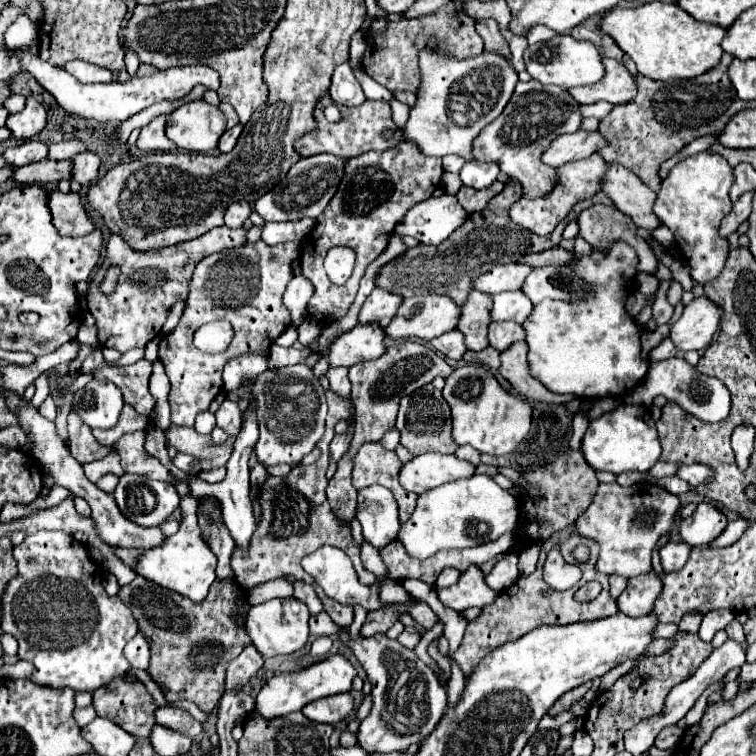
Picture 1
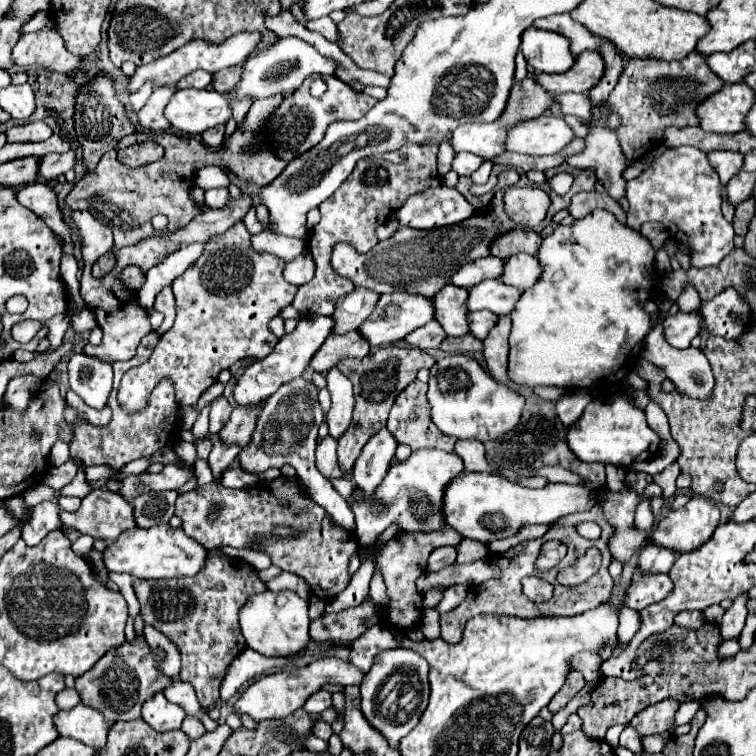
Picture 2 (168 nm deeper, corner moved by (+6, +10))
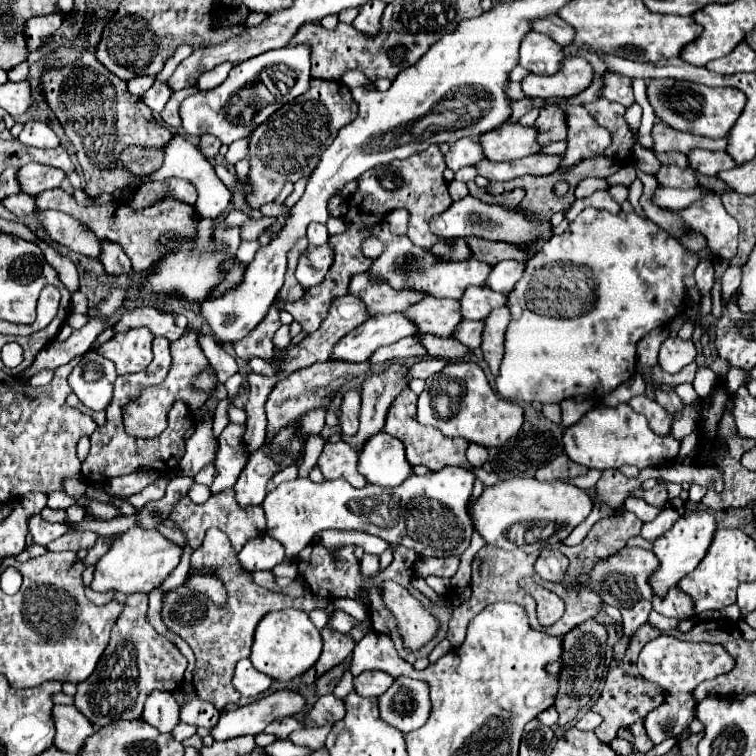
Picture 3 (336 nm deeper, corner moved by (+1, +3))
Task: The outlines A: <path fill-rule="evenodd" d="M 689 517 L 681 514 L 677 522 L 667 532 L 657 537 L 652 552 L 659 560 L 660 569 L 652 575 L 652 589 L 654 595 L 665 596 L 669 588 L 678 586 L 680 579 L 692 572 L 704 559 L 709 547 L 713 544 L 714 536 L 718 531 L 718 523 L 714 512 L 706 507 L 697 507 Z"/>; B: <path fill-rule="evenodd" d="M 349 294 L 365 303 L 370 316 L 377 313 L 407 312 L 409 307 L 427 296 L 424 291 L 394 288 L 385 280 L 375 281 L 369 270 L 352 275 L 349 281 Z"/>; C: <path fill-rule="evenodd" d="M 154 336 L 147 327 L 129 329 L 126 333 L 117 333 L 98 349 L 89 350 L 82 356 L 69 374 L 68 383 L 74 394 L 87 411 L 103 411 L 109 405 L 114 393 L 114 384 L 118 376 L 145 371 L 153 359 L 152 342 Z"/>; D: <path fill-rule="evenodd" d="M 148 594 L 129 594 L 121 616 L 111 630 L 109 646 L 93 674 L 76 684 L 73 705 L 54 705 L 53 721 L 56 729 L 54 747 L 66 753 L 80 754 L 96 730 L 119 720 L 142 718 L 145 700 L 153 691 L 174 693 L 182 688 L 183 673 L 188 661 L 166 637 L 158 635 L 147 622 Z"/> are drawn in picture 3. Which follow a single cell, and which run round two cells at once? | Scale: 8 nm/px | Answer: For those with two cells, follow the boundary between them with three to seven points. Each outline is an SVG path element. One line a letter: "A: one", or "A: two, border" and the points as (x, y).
A: one
B: one
C: two, border (93, 350), (110, 360), (118, 375)
D: two, border (74, 704), (85, 717), (96, 729)

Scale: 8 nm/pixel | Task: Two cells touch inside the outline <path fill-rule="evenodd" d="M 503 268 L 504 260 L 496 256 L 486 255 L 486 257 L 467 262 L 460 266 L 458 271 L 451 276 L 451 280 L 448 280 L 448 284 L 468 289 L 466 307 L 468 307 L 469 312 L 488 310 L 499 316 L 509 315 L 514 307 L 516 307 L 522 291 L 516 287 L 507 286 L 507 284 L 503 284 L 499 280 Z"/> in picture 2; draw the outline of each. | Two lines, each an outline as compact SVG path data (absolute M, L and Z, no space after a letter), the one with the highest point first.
M486 255L472 262L460 266L456 273L453 273L448 284L464 289L469 289L482 280L499 279L504 268L504 260L496 256Z
M499 279L482 280L468 289L466 307L469 312L488 310L496 315L509 315L522 294L518 288L507 286Z

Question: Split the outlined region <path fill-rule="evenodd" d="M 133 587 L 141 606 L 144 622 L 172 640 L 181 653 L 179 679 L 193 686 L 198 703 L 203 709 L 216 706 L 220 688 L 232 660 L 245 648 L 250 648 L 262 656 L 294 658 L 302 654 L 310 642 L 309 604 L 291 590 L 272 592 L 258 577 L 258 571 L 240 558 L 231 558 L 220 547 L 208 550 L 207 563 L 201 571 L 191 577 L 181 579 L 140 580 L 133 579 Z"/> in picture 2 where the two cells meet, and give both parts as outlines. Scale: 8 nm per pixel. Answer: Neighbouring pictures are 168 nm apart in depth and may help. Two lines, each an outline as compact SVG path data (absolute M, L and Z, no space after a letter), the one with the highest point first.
M218 547L208 550L207 563L194 576L181 579L133 579L133 587L140 602L141 617L144 622L164 633L167 639L172 640L180 649L181 671L178 678L193 686L201 708L215 707L221 699L220 688L228 667L232 660L247 648L239 624L241 608L252 596L267 590L265 582L258 577L258 571L240 558L227 556Z
M266 590L252 596L241 608L239 624L246 647L262 654L262 656L294 658L302 654L310 642L309 604L291 590L272 592Z

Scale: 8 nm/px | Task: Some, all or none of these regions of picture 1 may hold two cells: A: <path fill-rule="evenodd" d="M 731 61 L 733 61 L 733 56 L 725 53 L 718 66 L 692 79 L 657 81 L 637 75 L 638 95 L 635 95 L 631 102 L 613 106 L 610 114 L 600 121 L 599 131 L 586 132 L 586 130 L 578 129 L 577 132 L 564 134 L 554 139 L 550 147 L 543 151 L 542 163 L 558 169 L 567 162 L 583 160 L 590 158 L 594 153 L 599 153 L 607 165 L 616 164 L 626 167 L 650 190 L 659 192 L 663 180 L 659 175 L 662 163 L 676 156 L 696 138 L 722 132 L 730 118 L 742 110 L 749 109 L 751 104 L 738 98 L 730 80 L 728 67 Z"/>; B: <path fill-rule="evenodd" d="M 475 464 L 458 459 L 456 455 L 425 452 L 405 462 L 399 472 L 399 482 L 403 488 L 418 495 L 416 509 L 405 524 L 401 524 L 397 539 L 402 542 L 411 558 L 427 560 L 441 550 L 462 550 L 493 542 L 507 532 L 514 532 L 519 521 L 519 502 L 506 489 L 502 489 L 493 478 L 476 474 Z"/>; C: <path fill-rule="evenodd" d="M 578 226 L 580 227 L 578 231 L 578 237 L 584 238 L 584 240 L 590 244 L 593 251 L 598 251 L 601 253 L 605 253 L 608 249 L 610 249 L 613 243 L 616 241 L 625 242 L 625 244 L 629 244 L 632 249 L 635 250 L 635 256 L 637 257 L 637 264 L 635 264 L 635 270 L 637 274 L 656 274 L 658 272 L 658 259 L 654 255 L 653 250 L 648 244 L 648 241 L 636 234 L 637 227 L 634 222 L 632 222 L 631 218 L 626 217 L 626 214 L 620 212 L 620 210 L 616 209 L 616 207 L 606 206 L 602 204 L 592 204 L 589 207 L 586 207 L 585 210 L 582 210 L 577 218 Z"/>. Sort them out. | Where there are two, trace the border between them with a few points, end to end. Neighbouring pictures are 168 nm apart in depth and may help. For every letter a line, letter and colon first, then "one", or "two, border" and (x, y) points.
A: two, border (598, 132), (602, 134), (606, 141), (606, 145), (599, 152)
B: two, border (475, 473), (469, 477), (441, 483), (418, 495)
C: one

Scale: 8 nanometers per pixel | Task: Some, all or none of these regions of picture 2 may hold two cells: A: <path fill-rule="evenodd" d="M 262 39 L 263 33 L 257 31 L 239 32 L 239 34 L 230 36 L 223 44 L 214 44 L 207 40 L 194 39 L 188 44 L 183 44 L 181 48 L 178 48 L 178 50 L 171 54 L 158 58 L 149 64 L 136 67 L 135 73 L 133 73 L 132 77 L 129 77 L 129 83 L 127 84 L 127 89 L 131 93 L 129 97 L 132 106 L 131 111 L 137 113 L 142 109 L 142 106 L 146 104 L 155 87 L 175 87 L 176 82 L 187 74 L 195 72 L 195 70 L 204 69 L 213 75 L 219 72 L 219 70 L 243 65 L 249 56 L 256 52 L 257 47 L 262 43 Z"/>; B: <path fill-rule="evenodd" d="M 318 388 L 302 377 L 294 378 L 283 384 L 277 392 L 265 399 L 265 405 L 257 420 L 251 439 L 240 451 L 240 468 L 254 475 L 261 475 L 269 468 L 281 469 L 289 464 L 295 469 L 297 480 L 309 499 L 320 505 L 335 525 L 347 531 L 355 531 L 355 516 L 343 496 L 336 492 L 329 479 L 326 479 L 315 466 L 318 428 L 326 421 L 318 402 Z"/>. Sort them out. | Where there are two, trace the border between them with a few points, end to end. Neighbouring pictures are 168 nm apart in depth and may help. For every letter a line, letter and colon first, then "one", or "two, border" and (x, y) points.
A: two, border (155, 86), (150, 80), (147, 80), (131, 93)
B: one

